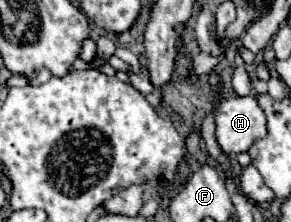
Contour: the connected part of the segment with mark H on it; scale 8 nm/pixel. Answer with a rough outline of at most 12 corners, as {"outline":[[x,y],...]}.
{"outline":[[253,95],[225,97],[217,143],[229,157],[267,135]]}

